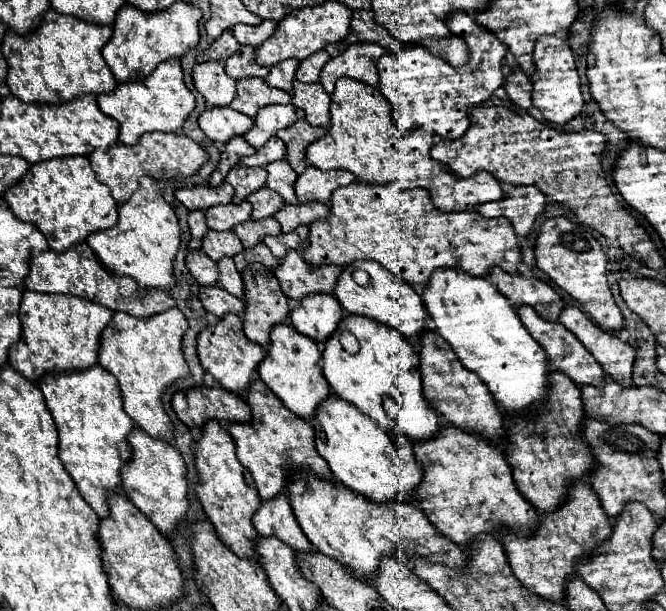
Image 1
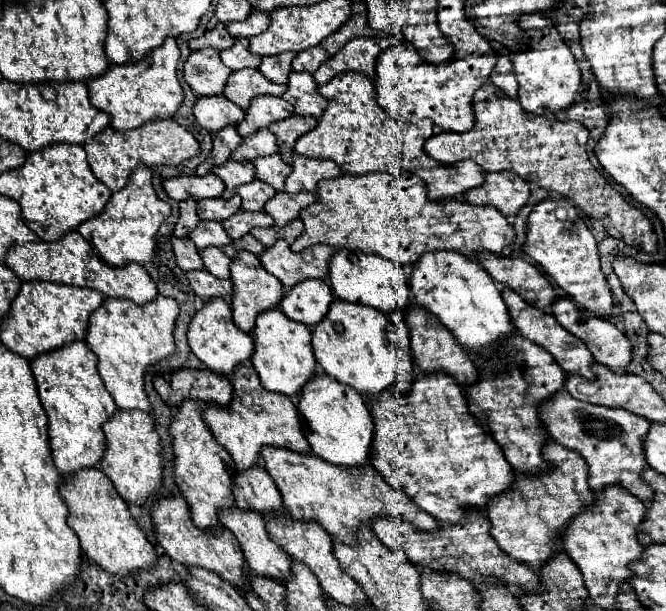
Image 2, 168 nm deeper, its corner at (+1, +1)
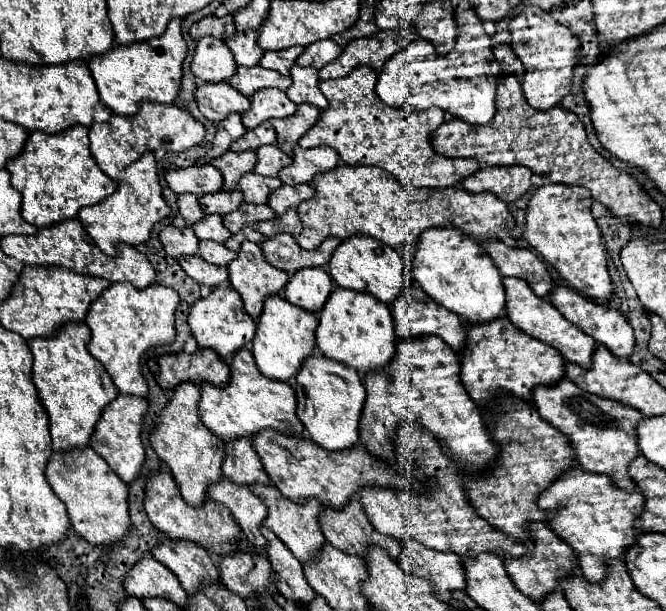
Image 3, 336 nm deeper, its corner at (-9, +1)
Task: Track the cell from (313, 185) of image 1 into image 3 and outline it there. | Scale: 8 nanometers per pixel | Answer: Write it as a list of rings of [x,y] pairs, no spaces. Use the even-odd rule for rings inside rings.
[[[299,145],[295,147],[293,155],[293,165],[283,169],[279,173],[279,179],[285,185],[313,185],[315,177],[319,173],[333,171],[339,165],[339,155],[331,147],[313,147],[313,149],[301,149]]]

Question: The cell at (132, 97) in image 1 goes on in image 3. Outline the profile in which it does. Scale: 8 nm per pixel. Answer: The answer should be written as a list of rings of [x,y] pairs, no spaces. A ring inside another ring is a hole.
[[[171,21],[171,25],[167,25],[167,33],[163,33],[163,37],[157,37],[155,41],[143,41],[141,45],[125,45],[125,47],[115,45],[111,49],[111,53],[107,53],[107,57],[95,57],[95,61],[89,61],[89,69],[97,83],[101,103],[107,105],[115,115],[133,117],[133,115],[137,115],[139,105],[145,101],[163,103],[163,105],[171,105],[175,101],[175,97],[179,95],[179,89],[181,89],[181,77],[183,77],[181,65],[183,65],[185,55],[187,55],[187,45],[181,35],[181,21]]]

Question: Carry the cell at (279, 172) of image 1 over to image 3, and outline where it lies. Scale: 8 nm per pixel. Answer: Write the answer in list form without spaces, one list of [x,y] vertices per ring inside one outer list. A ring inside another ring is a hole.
[[[265,145],[255,153],[257,153],[257,165],[255,165],[257,169],[255,171],[259,175],[265,175],[265,177],[279,177],[279,171],[293,163],[293,159],[289,155],[285,155],[275,145],[269,145],[269,147]]]

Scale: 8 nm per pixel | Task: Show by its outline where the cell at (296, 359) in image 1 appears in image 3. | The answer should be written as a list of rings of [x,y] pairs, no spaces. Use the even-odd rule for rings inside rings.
[[[277,295],[269,297],[257,321],[257,333],[253,339],[253,357],[259,371],[275,381],[293,379],[303,367],[303,361],[309,359],[311,353],[315,353],[315,329],[317,329],[315,313],[299,309]]]

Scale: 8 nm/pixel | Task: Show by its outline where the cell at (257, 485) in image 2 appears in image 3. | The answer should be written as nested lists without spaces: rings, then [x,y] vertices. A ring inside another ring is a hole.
[[[237,439],[233,443],[225,445],[227,449],[227,457],[223,463],[223,475],[233,481],[235,485],[271,485],[269,475],[263,469],[263,463],[257,455],[257,451],[253,449],[249,439]]]

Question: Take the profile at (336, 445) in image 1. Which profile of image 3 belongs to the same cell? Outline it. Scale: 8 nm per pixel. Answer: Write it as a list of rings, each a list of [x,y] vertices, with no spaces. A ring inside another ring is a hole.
[[[313,355],[295,377],[295,393],[297,417],[319,447],[327,451],[345,451],[361,443],[359,421],[365,403],[365,387],[355,369],[347,369],[347,365],[339,365],[323,355]]]

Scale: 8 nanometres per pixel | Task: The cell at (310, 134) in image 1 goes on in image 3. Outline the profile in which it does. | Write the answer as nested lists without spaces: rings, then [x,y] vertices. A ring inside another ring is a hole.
[[[299,105],[297,113],[287,117],[287,119],[273,119],[271,125],[277,131],[277,147],[287,153],[293,155],[293,147],[297,145],[297,141],[317,123],[321,111],[315,105]]]

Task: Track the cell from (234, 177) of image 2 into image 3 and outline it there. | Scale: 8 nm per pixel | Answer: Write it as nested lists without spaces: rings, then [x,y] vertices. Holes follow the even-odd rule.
[[[227,151],[227,155],[219,157],[219,159],[211,159],[209,161],[213,167],[217,167],[221,173],[223,173],[223,189],[225,191],[235,191],[237,185],[239,185],[239,179],[245,175],[245,173],[251,173],[255,169],[255,163],[257,163],[257,155],[247,151],[247,153],[233,153],[233,151]]]

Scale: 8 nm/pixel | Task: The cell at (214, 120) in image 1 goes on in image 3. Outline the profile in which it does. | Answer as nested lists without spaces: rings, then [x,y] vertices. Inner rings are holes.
[[[229,83],[219,85],[199,85],[195,91],[195,101],[205,119],[219,123],[231,113],[245,113],[251,109],[251,101],[243,97]]]

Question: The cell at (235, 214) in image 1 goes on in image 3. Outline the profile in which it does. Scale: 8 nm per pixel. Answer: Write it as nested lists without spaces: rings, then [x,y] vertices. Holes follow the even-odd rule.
[[[239,189],[227,193],[227,191],[219,191],[219,193],[209,193],[209,195],[203,195],[201,201],[203,205],[203,211],[205,213],[217,213],[217,215],[227,215],[227,213],[233,213],[235,209],[239,209],[239,205],[243,203],[243,193]]]

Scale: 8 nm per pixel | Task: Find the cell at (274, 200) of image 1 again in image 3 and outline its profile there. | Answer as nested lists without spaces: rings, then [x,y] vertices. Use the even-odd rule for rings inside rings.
[[[247,173],[241,177],[239,187],[245,195],[245,203],[253,203],[253,205],[265,205],[269,195],[279,189],[283,183],[275,177],[263,177],[257,173]]]

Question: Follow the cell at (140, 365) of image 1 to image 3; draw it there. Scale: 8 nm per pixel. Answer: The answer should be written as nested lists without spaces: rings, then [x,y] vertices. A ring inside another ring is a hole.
[[[113,283],[103,295],[91,305],[85,323],[91,329],[89,351],[103,363],[111,375],[119,393],[147,397],[149,387],[141,373],[141,357],[145,351],[175,341],[175,311],[181,297],[175,289],[163,285],[151,285],[137,289],[131,283]]]

